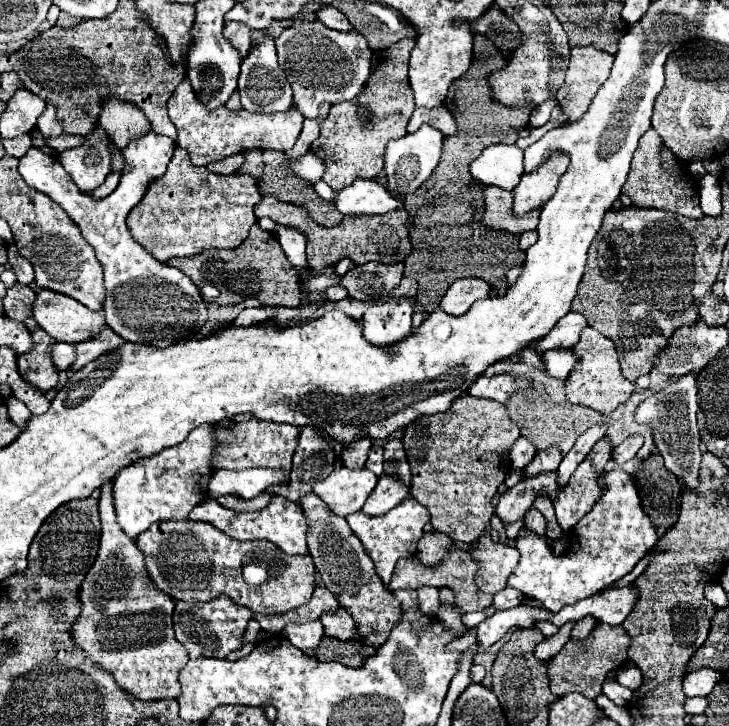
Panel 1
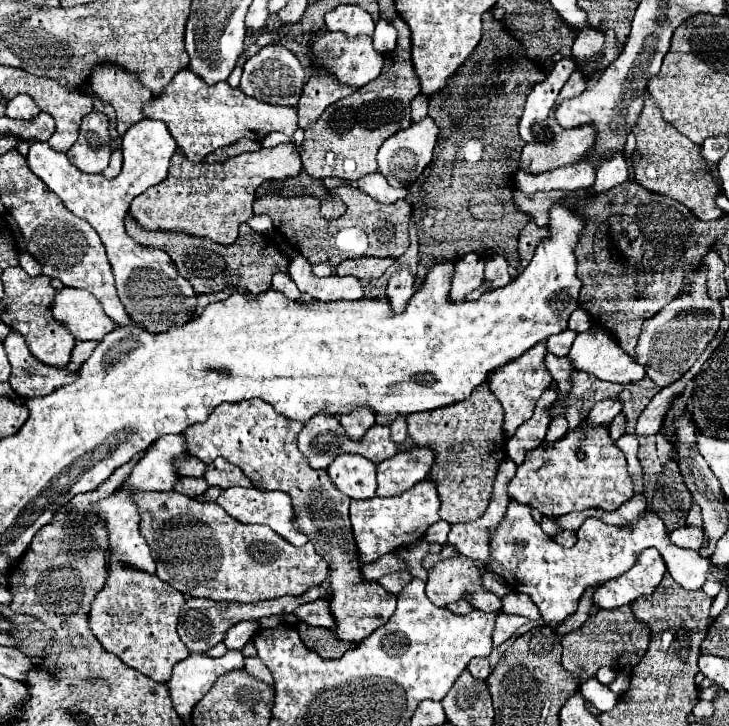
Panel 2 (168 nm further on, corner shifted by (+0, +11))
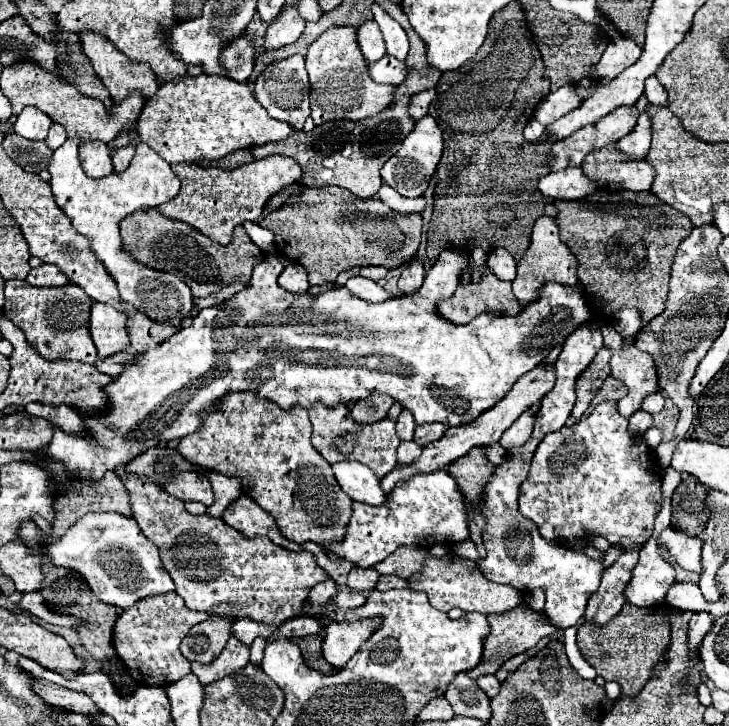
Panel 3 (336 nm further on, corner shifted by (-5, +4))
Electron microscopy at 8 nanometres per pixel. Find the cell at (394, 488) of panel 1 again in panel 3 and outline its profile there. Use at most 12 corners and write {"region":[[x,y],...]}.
{"region":[[553,366],[523,374],[471,424],[449,428],[383,480],[385,494],[415,474],[447,470],[489,446],[555,384]]}

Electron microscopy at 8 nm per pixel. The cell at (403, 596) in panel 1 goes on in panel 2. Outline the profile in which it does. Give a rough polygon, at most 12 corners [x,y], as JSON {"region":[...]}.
{"region":[[408,571],[388,573],[378,583],[390,591],[398,593],[406,583],[412,581]]}

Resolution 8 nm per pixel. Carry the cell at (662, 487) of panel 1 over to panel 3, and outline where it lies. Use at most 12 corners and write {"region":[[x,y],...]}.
{"region":[[693,476],[673,494],[671,528],[699,536],[709,518]]}

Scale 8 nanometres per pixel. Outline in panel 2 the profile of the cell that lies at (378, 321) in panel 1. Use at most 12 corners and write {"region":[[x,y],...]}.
{"region":[[408,265],[392,273],[386,297],[394,313],[412,299],[416,279]]}

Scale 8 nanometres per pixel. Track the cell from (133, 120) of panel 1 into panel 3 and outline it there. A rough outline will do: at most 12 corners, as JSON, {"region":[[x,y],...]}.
{"region":[[85,32],[85,56],[95,74],[123,102],[133,90],[157,92],[147,64],[131,62],[103,36]]}

